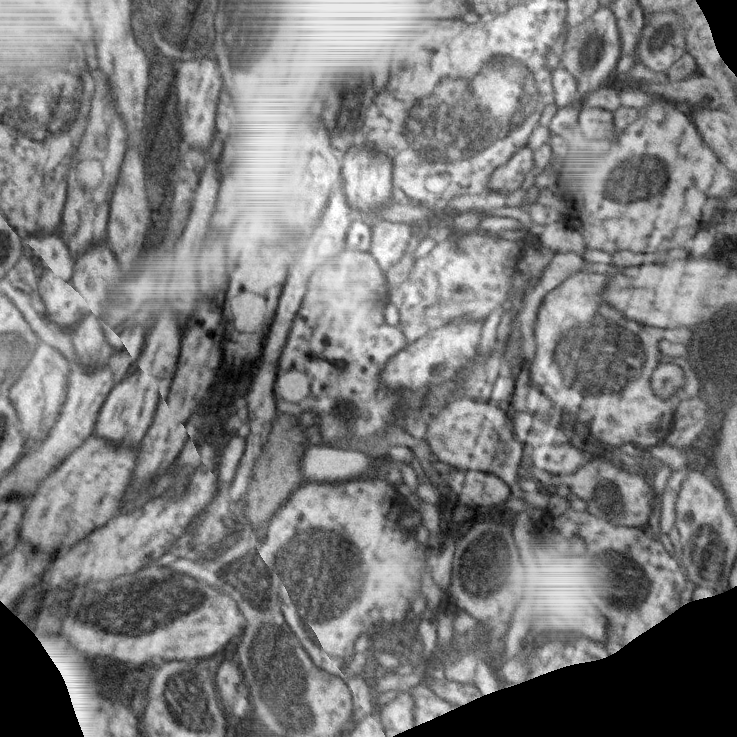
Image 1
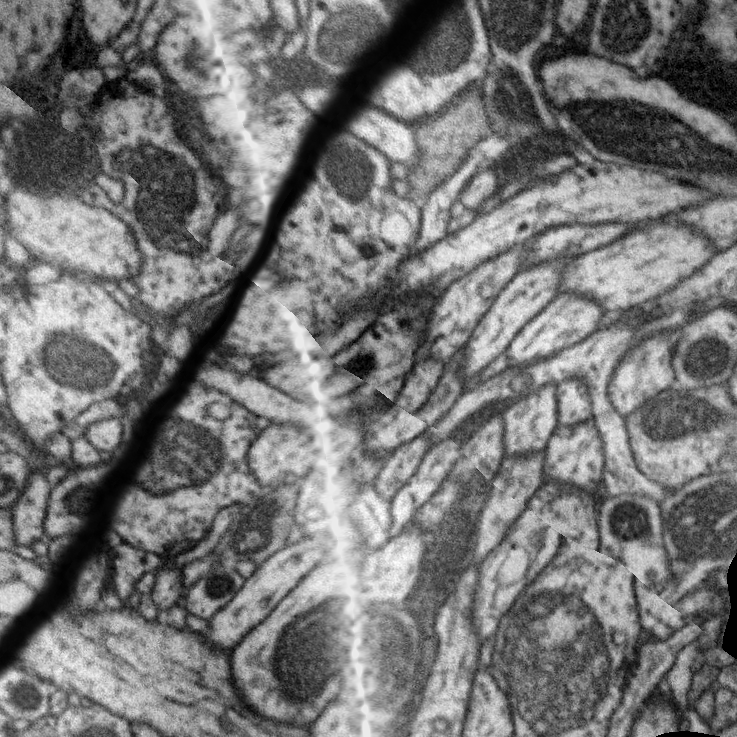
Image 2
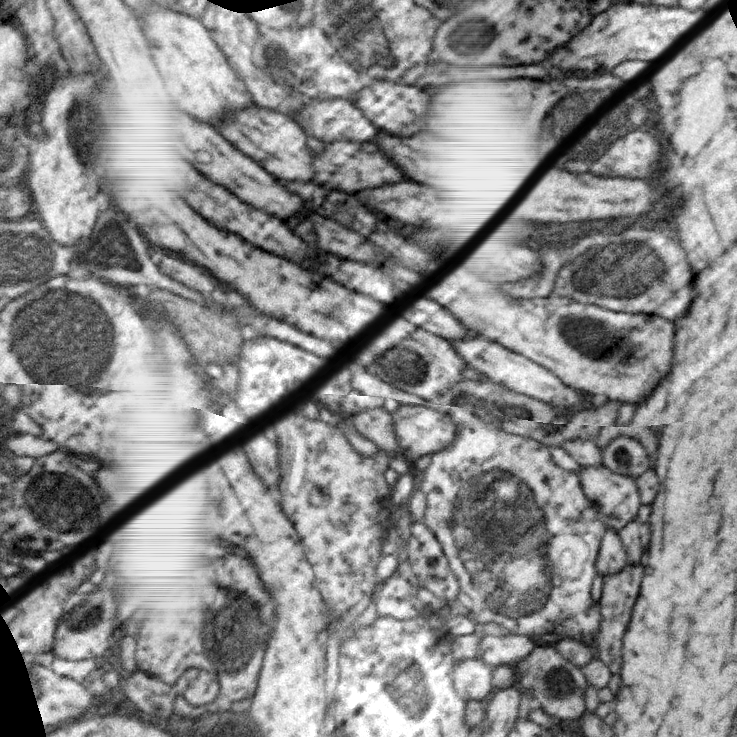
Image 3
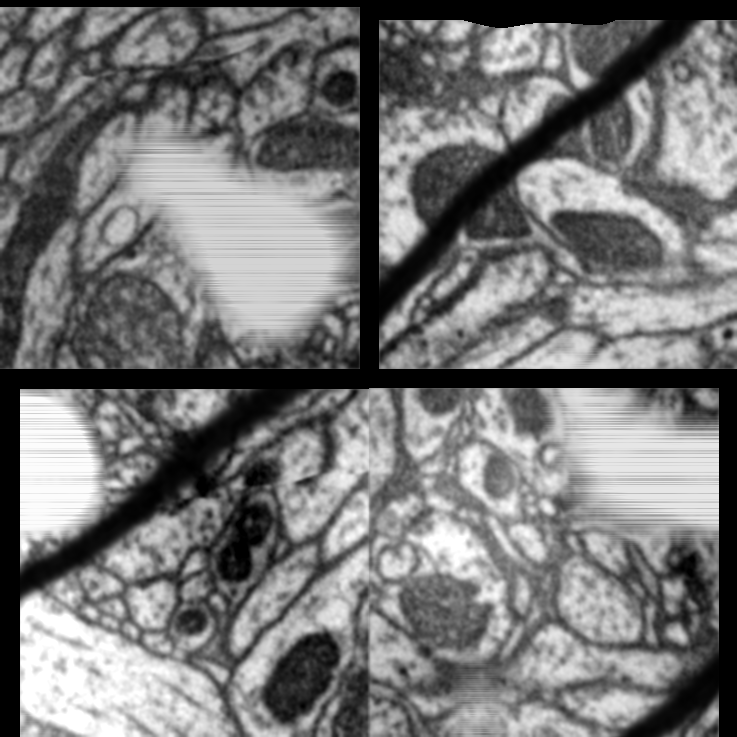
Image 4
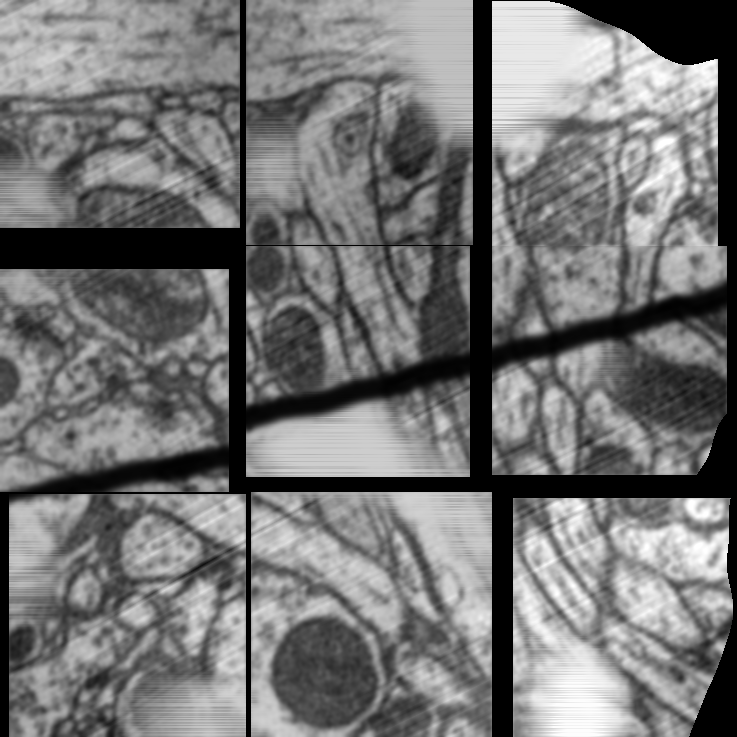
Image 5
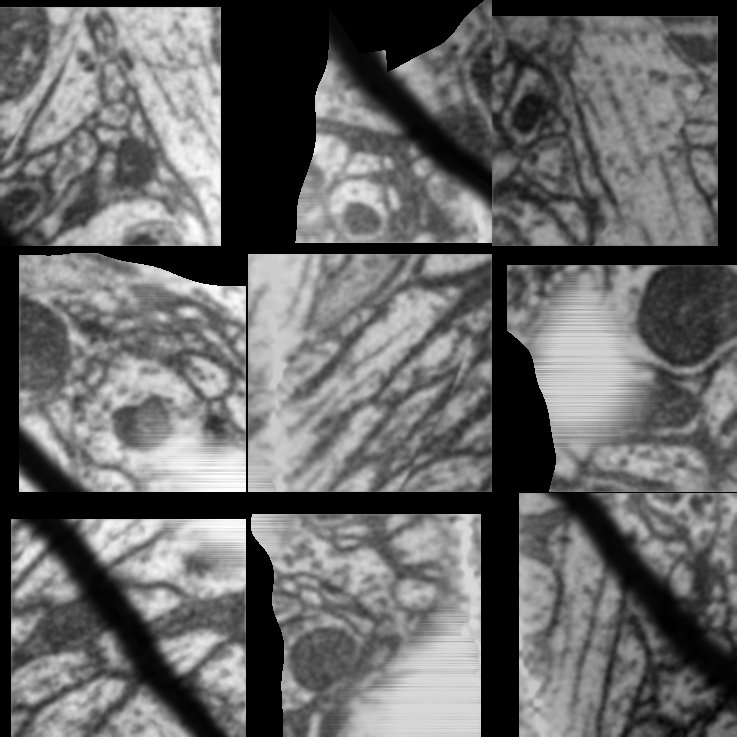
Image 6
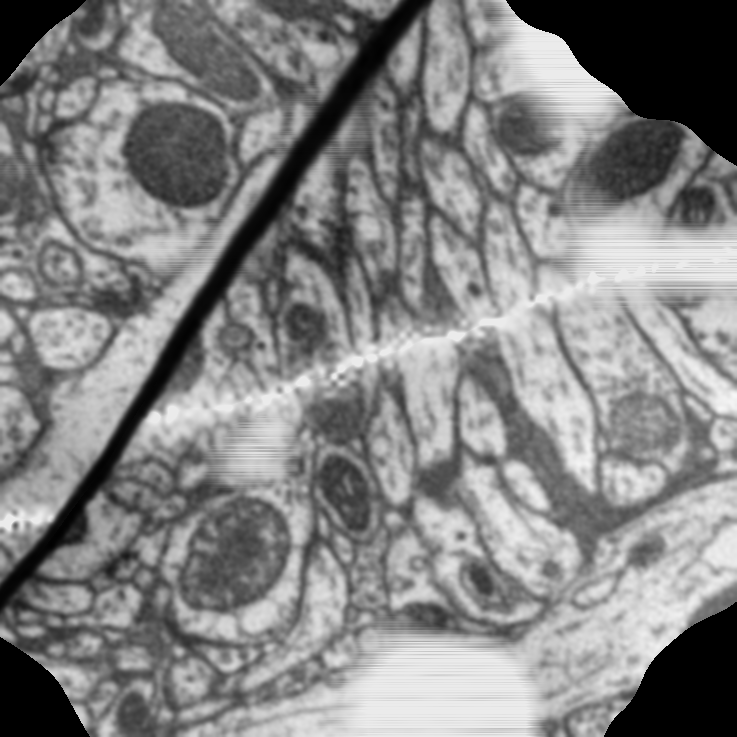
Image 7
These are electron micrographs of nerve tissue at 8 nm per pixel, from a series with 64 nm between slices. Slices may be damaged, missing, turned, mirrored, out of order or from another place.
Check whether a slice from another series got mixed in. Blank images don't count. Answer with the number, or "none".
none

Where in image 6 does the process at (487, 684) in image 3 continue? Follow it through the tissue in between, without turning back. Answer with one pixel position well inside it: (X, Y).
(212, 379)

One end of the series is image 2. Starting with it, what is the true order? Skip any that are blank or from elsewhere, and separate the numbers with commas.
2, 1, 4, 3, 5, 6, 7

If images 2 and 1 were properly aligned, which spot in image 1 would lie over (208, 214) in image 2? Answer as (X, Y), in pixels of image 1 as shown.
(533, 355)

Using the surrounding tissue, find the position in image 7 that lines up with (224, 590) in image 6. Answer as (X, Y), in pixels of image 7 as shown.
(567, 535)

